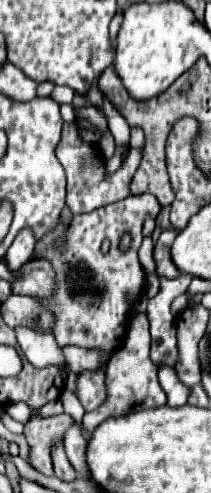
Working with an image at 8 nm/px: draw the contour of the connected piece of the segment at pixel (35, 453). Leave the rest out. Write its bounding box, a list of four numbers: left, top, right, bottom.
[24,415,74,475]

